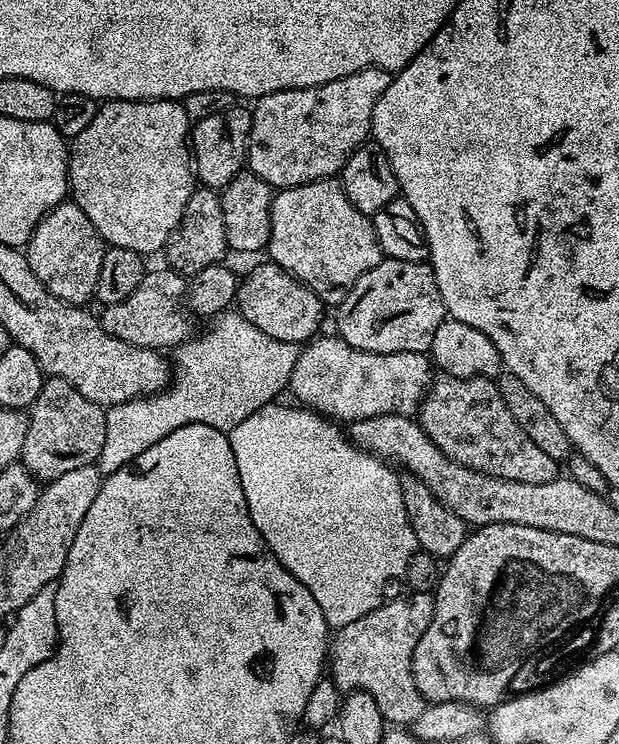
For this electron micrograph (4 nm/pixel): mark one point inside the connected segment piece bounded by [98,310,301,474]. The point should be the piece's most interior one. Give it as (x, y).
(222, 375)

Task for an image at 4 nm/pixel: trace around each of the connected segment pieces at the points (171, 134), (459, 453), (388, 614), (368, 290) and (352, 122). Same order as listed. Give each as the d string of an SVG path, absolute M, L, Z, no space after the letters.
M110 100L101 103L96 109L94 119L82 134L78 134L71 141L68 153L68 187L70 200L79 206L82 214L94 222L94 230L104 239L105 245L122 250L134 250L141 254L167 249L169 240L176 232L176 227L182 222L186 202L190 202L190 194L197 187L198 181L194 175L194 161L190 151L190 121L183 103L175 100Z
M437 375L420 403L418 422L442 454L467 468L514 482L550 482L557 479L558 461L530 442L522 426L514 422L514 414L506 410L506 402L502 402L502 394L498 394L495 379Z
M405 591L405 596L385 599L379 608L362 614L358 622L335 629L330 640L330 678L341 693L365 692L378 702L385 721L392 726L411 726L426 706L414 686L412 651L432 621L433 597L427 592Z
M381 259L374 270L362 274L358 282L346 294L346 298L335 309L338 336L358 350L374 354L398 354L399 352L427 353L434 342L434 330L446 319L442 294L438 294L438 282L434 278L431 263L402 262Z
M363 68L346 78L319 84L313 88L278 90L255 101L251 105L252 125L248 139L247 171L262 178L273 190L293 188L315 180L335 177L344 168L349 154L369 139L372 130L372 115L378 98L390 86L393 73L384 68Z

